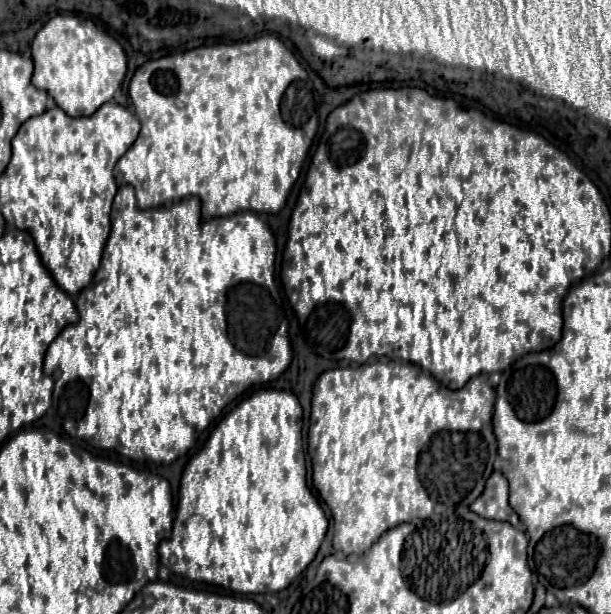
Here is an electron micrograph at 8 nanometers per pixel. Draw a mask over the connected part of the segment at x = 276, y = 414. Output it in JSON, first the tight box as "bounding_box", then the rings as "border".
{"bounding_box":[158,387,328,593],"border":[[[270,387],[254,391],[222,417],[204,447],[184,467],[171,537],[158,546],[162,565],[172,573],[220,585],[232,593],[276,593],[312,563],[326,535],[328,519],[306,485],[302,417],[294,393]]]}

